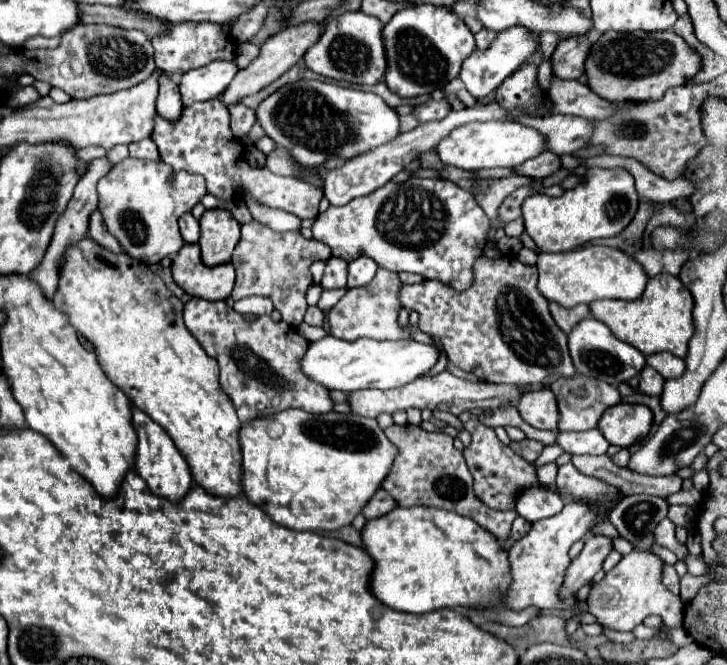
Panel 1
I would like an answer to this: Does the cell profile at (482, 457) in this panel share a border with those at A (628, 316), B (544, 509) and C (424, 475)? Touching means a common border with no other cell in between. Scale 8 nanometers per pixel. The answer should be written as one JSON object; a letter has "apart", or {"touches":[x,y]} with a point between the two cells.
{"A":"apart","B":{"touches":[523,490]},"C":{"touches":[475,492]}}

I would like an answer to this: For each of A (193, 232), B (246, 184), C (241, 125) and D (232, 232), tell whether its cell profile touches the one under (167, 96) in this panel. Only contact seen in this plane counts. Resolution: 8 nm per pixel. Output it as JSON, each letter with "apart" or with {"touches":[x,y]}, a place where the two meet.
{"A":"apart","B":{"touches":[170,120]},"C":"apart","D":"apart"}

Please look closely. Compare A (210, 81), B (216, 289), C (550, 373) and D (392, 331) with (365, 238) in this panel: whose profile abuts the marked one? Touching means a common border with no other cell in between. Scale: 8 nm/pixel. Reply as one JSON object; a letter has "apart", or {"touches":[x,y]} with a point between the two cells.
{"A":"apart","B":"apart","C":{"touches":[450,285]},"D":{"touches":[388,269]}}

